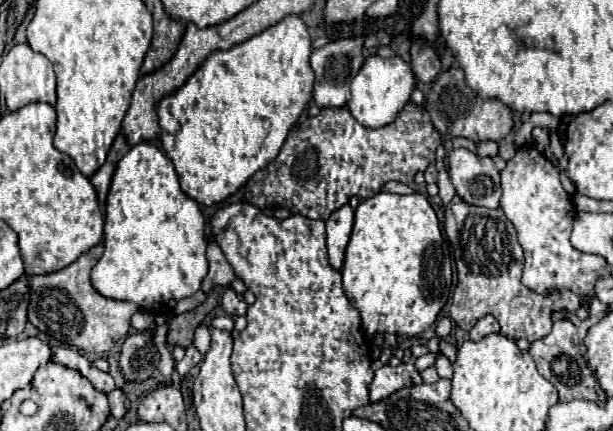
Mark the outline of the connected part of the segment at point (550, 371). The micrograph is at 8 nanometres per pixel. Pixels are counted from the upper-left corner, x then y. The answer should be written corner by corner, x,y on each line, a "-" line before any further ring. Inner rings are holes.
555,321
553,329
547,337
531,343
529,349
533,361
537,363
539,373
555,385
555,389
559,391
559,401
567,403
573,399
587,399
587,401
595,401
597,399
597,381
593,379
591,369
587,367
587,361
583,359
581,351
579,351
579,335
577,335
577,327
569,321

